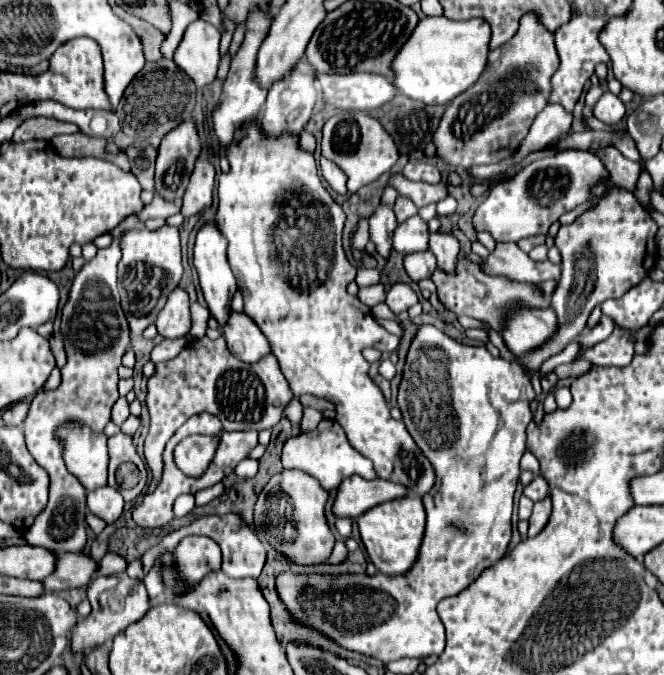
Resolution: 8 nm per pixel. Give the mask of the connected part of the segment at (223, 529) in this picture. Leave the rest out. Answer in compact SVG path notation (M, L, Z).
M239 514L204 516L194 520L188 525L171 531L159 545L150 548L141 557L144 574L148 574L152 566L154 566L160 558L172 554L178 543L185 536L204 535L211 536L211 538L219 544L219 548L221 548L221 552L223 552L223 566L221 566L221 568L223 568L223 572L225 572L227 576L231 576L231 578L259 578L259 574L261 574L261 570L263 570L263 564L265 564L265 558L267 558L267 550L265 550L265 546L261 544L261 540L257 538L255 530L249 528L245 522L243 524L243 522Z

